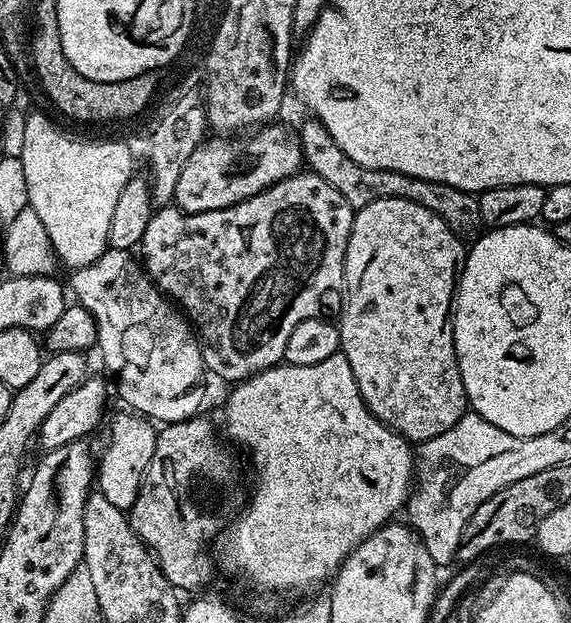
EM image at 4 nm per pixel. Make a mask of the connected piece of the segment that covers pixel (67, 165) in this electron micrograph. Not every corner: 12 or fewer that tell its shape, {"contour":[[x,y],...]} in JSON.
{"contour":[[26,116],[28,206],[70,270],[108,246],[133,155]]}

